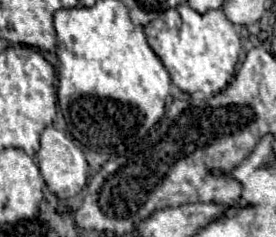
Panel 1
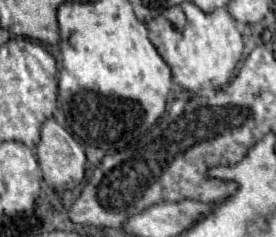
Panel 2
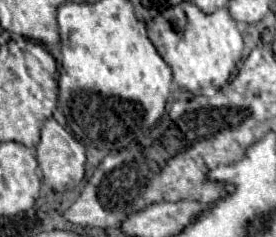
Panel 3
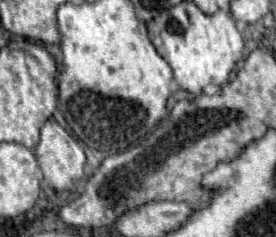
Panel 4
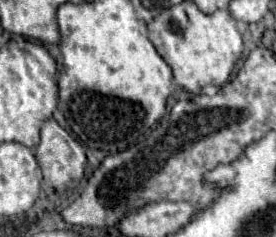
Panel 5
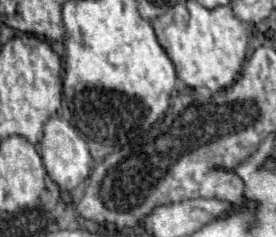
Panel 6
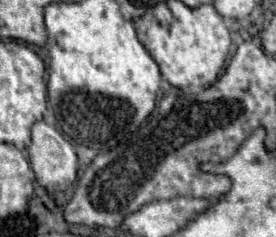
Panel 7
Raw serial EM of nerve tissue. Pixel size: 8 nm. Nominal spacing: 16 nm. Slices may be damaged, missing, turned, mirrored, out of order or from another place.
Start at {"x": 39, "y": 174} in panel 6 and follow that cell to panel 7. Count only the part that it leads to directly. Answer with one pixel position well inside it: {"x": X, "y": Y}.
{"x": 6, "y": 186}

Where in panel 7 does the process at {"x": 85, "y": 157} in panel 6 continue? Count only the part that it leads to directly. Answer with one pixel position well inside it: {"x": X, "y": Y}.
{"x": 53, "y": 161}

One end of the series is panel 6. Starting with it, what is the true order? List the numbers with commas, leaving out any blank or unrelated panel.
6, 1, 7, 2, 3, 5, 4

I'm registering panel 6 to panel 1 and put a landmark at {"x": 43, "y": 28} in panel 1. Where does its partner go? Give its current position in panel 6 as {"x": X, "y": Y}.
{"x": 51, "y": 18}

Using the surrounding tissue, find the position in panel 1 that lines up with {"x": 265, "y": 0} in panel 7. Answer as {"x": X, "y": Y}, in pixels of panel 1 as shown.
{"x": 275, "y": 5}

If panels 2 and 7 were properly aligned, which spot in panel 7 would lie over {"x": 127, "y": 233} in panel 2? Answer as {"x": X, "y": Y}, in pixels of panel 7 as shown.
{"x": 121, "y": 232}

